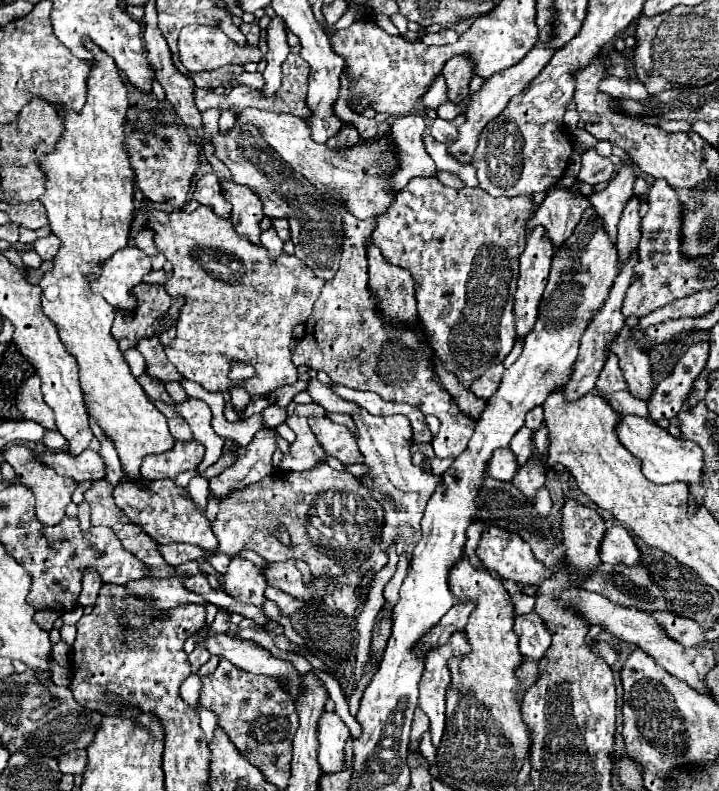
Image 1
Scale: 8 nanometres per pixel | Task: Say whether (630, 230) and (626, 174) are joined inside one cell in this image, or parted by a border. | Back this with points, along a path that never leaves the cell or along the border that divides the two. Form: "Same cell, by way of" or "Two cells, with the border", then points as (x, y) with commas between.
Two cells, with the border (615, 240), (617, 239), (617, 226), (624, 207), (633, 195)

